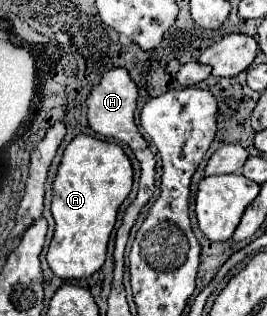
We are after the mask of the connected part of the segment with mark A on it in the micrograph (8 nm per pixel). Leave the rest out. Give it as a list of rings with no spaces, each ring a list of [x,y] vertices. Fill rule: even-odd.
[[[76,135],[72,139],[72,143],[64,149],[52,193],[56,229],[46,257],[56,277],[64,281],[86,279],[104,265],[118,209],[132,191],[132,185],[134,171],[120,145],[100,141],[90,135]]]

